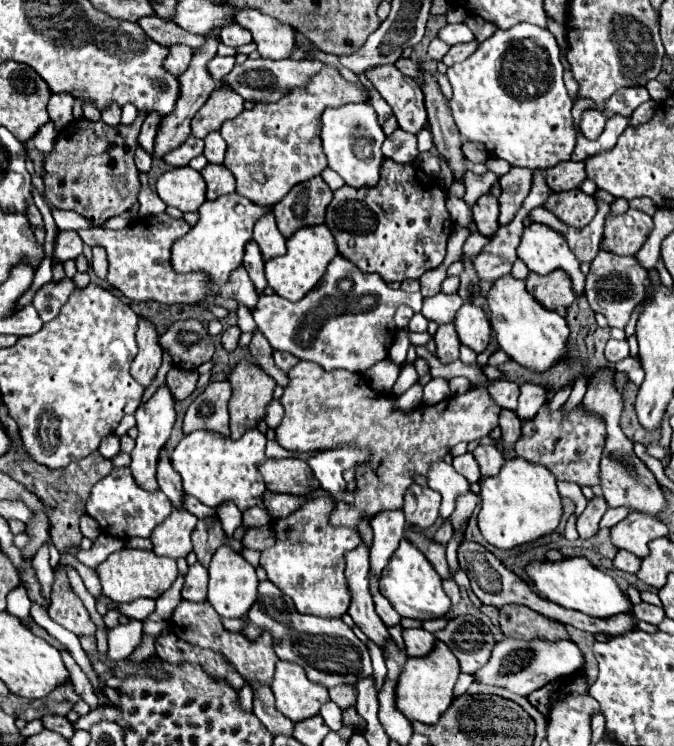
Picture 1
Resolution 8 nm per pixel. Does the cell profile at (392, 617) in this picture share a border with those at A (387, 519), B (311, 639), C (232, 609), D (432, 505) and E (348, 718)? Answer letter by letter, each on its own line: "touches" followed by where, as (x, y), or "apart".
A: touches (373, 576)
B: apart
C: apart
D: apart
E: apart

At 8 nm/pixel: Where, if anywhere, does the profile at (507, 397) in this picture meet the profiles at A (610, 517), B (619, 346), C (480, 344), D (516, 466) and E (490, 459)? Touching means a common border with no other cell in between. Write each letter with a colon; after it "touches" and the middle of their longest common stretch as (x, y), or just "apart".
A: apart
B: apart
C: apart
D: apart
E: apart

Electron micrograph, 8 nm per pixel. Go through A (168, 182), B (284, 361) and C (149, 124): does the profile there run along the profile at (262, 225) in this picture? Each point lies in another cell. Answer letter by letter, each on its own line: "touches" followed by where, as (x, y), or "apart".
A: apart
B: apart
C: apart

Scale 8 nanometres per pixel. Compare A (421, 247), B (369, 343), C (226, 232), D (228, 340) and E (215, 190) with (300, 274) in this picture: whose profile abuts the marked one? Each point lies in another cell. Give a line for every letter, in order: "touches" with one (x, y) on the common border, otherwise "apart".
A: touches (333, 236)
B: touches (310, 289)
C: apart
D: apart
E: apart

